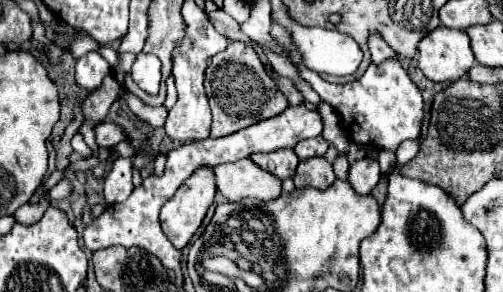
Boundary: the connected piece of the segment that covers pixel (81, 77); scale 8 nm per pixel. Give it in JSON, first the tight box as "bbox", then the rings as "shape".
{"bbox":[75,51,111,89],"shape":[[[89,51],[83,57],[79,57],[75,65],[75,81],[85,89],[95,89],[101,85],[105,73],[111,71],[107,59],[101,57],[99,51]]]}

